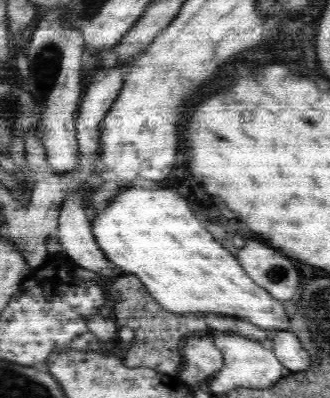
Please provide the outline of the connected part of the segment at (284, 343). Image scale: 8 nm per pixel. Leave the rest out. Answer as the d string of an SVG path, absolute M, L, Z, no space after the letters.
M275 331L275 333L277 335L271 341L279 362L291 372L306 370L311 360L307 351L301 347L299 339L289 331Z

